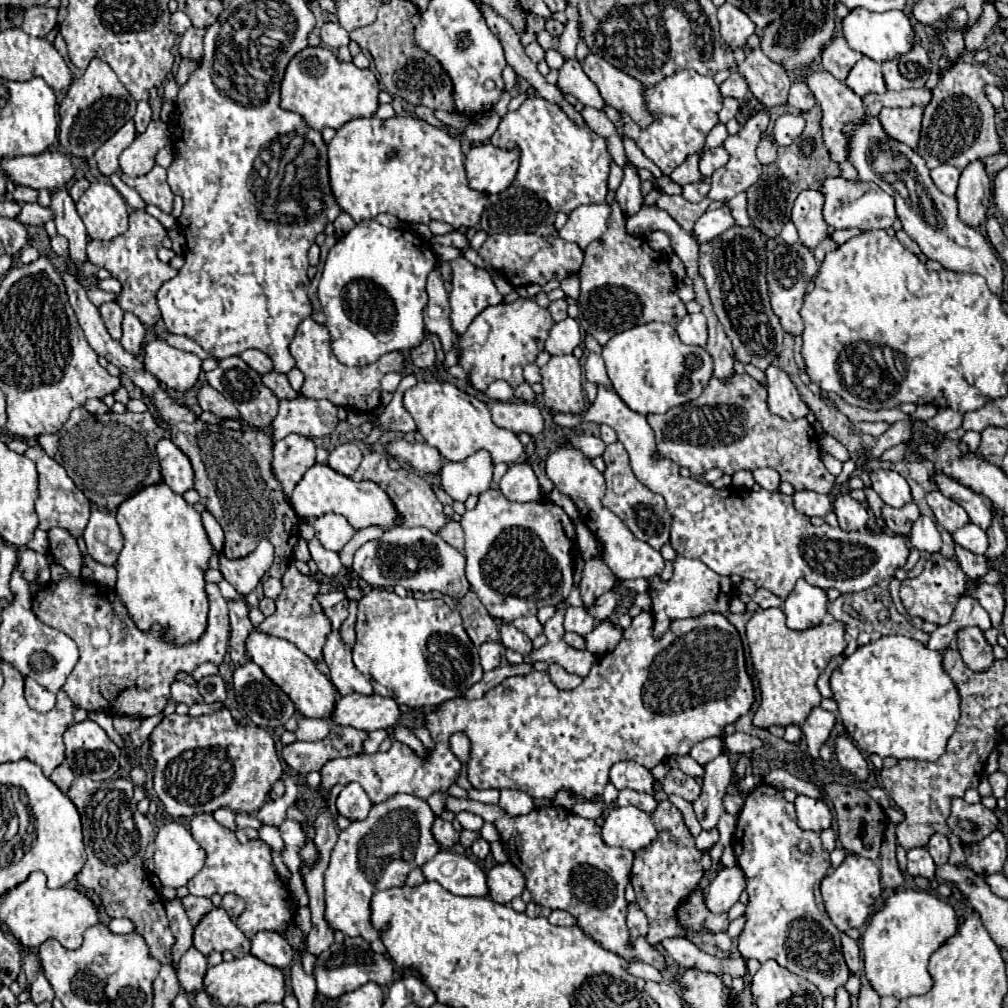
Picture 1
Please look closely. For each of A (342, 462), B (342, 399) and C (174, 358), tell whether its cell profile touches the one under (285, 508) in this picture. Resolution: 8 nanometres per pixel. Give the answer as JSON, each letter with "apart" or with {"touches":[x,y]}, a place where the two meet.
{"A":"apart","B":"apart","C":{"touches":[153,374]}}

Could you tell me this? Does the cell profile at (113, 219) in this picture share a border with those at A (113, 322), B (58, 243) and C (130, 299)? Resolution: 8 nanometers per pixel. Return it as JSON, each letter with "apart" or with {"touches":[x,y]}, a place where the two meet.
{"A":"apart","B":"apart","C":{"touches":[116,235]}}

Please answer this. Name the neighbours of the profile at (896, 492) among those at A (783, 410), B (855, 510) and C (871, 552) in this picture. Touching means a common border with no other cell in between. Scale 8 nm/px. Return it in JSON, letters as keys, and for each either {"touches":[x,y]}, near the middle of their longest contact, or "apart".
{"A":"apart","B":"apart","C":"apart"}

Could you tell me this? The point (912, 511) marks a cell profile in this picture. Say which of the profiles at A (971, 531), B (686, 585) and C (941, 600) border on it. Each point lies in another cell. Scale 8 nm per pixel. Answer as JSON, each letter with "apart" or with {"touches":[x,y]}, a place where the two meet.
{"A":"apart","B":"apart","C":"apart"}

